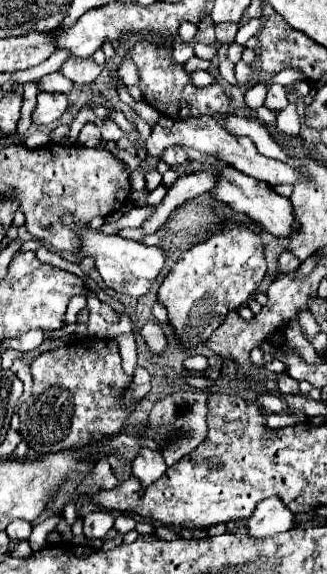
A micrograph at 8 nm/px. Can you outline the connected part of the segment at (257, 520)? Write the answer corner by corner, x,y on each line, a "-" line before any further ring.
266,498
256,506
246,522
248,534
252,538
274,536
276,532
288,532
294,526
292,512
280,502
280,498

